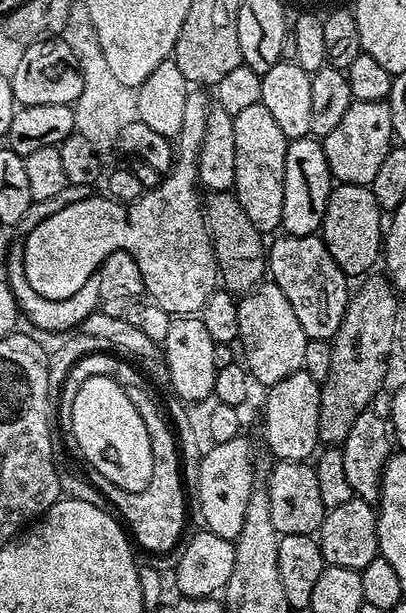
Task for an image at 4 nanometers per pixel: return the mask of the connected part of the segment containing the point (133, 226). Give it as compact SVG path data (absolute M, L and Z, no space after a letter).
M192 87L189 88L186 95L186 111L182 115L182 131L178 138L178 152L174 157L174 164L170 172L161 180L156 188L149 188L144 196L139 197L138 200L127 205L123 201L113 201L107 195L93 195L81 201L74 202L68 207L63 207L62 210L57 211L48 219L42 220L27 236L23 238L24 243L24 257L22 253L22 268L24 270L24 280L27 281L30 287L34 287L34 291L38 291L38 295L46 295L46 299L70 299L70 295L74 295L74 291L78 291L84 284L92 277L97 276L97 270L102 265L103 261L107 259L112 253L125 252L128 253L131 259L136 262L137 266L144 267L148 265L146 270L146 293L147 296L158 306L165 309L168 313L173 315L196 315L199 314L201 307L206 303L206 299L210 299L210 295L218 287L218 270L216 268L216 256L212 250L212 237L208 234L208 224L204 222L204 211L202 208L202 193L198 188L196 179L196 157L200 153L202 147L202 135L206 135L206 119L208 118L208 111L210 108L210 97L208 97L203 88Z

